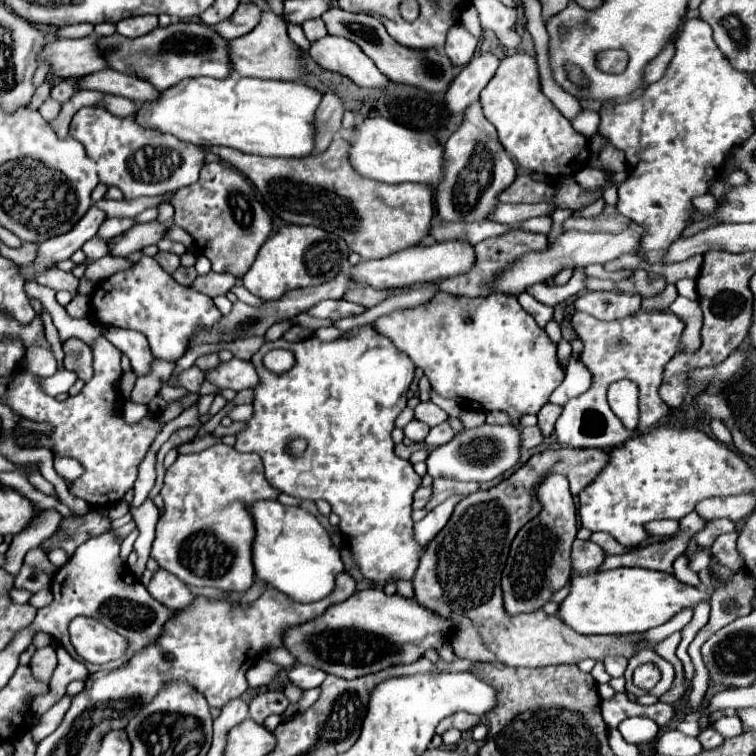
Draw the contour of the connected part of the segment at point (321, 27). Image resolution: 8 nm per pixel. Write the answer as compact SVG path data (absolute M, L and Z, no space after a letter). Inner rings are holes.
M318 17L318 19L308 19L306 23L302 23L302 29L304 29L304 33L308 35L308 41L310 43L314 43L314 41L318 41L318 39L322 39L328 31L326 31L326 25L324 25L324 21Z

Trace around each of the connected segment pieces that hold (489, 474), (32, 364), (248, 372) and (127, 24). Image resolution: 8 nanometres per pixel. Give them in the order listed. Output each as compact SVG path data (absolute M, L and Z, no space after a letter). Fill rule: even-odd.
M482 425L476 429L464 429L454 435L454 439L446 445L436 447L428 459L428 475L432 479L456 479L456 481L492 481L494 477L506 473L514 467L520 457L520 433L512 425Z
M34 346L27 349L25 354L25 371L32 371L34 375L49 377L58 371L58 363L51 351Z
M236 357L228 363L218 365L214 371L208 371L206 377L220 389L242 391L242 389L254 389L258 385L256 367L250 361L236 359Z
M142 15L142 17L128 17L116 23L118 33L124 37L142 37L146 33L150 33L152 29L158 27L158 17L156 15Z

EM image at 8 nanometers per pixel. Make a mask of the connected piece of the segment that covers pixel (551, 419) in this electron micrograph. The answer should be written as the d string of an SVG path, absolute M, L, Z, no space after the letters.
M546 403L540 411L538 411L538 427L544 433L544 437L548 437L554 431L554 423L560 417L560 407Z

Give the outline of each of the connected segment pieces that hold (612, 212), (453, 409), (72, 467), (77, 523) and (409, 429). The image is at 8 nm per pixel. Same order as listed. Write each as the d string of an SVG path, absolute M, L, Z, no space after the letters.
M606 205L604 211L598 217L592 219L566 219L564 221L564 231L568 229L580 229L580 231L622 231L626 227L628 219L622 217L616 207Z
M434 389L431 390L431 401L443 409L449 417L458 418L462 412L461 407L455 401L442 398Z
M54 453L53 462L56 473L68 483L72 483L72 479L78 479L82 475L82 465L70 457L60 457L58 453Z
M90 511L82 517L76 517L76 519L62 519L62 531L68 537L66 537L66 541L62 541L60 547L68 555L74 555L78 545L82 545L86 539L90 539L94 535L106 533L108 527L110 527L110 521L104 519L102 515L98 515L96 511Z
M412 421L404 427L404 435L410 439L410 441L424 441L426 435L428 435L428 425L422 423L422 421Z

